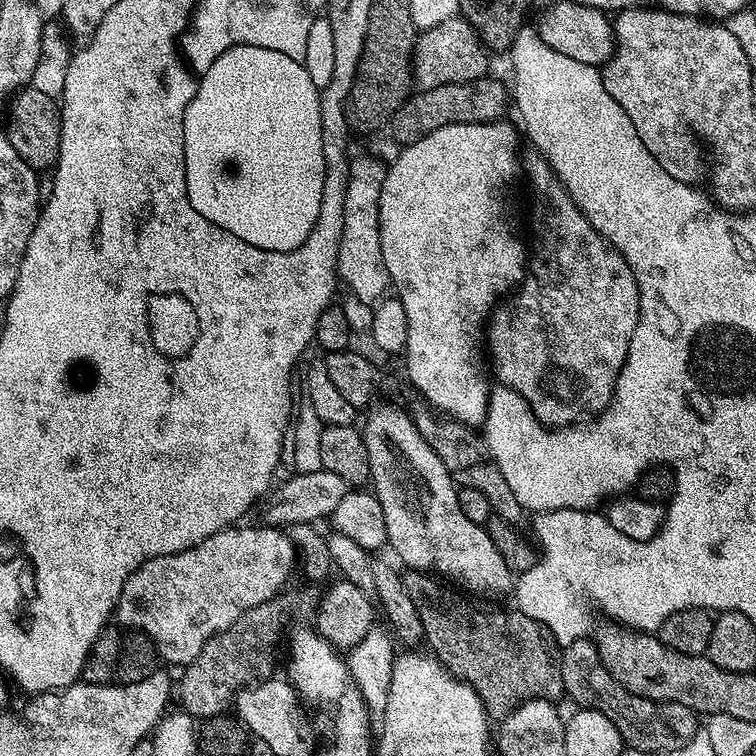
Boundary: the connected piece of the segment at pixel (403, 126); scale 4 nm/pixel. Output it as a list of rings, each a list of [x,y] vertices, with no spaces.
[[[488,79],[434,86],[409,95],[406,103],[394,113],[390,121],[390,129],[396,135],[398,145],[413,144],[415,140],[447,124],[491,124],[499,121],[503,117],[500,115],[510,108],[510,96],[505,85],[503,88],[498,81]]]

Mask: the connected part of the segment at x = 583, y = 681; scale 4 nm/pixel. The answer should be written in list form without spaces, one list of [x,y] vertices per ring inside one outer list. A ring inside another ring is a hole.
[[[587,639],[569,640],[563,645],[560,669],[564,696],[572,699],[580,708],[593,708],[596,712],[606,714],[606,718],[614,722],[621,740],[629,749],[665,754],[686,746],[697,732],[697,713],[681,704],[659,704],[656,700],[647,700],[614,682],[610,670],[602,666],[602,658],[598,658],[595,643]]]

